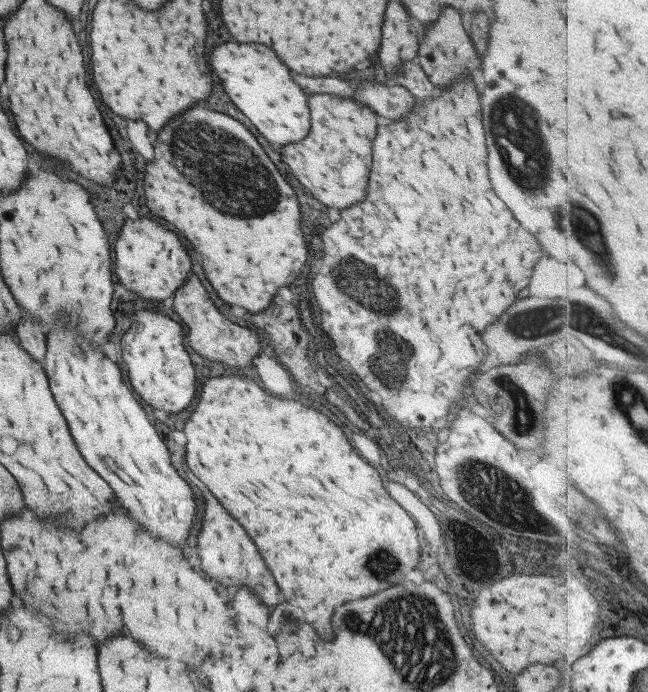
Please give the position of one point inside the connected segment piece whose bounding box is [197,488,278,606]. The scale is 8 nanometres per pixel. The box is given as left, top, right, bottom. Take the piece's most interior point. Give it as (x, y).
(222, 542)

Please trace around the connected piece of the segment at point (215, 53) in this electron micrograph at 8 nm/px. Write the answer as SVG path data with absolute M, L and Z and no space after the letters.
M226 42L218 44L210 52L210 66L234 106L250 118L258 132L272 144L284 146L296 140L302 140L310 128L310 112L306 94L298 84L292 82L290 70L280 62L280 58L260 46L260 44L236 44Z

